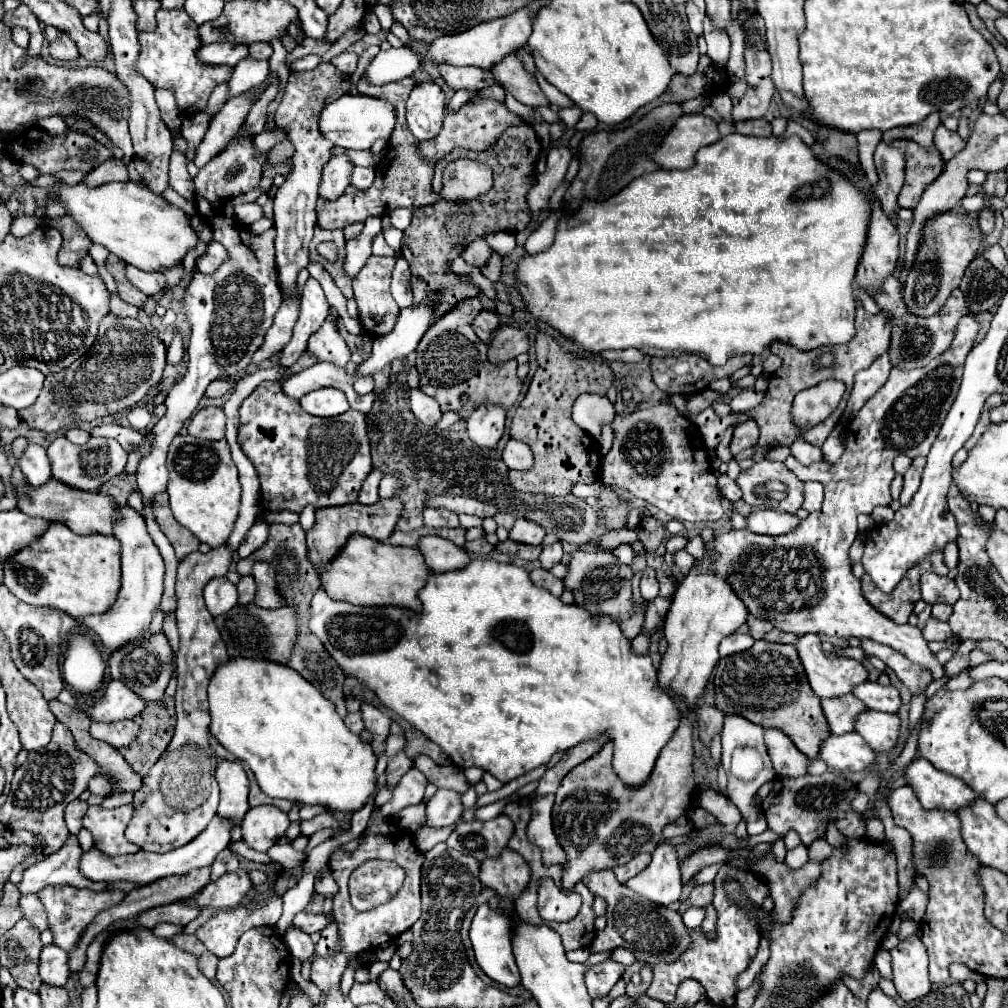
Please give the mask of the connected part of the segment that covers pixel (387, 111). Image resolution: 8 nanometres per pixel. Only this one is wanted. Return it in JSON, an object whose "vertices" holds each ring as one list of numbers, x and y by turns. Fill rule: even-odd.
{"vertices":[[345,94,337,100,333,100,331,104,327,104,321,114,319,114,319,130,321,134,331,140,337,146,343,148,355,148,355,150,365,150,371,148,371,144,377,138,385,138,389,140,391,130,395,126,395,110,389,102,385,100,377,100,377,98,369,98,369,96,351,96]]}

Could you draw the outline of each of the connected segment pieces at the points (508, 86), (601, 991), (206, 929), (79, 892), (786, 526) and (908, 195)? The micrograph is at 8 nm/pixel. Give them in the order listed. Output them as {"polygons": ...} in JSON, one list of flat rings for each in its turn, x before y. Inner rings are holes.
{"polygons":[[[515,54,505,56,489,72,493,74,495,82,501,84,507,92,511,92,519,102,531,108,549,106,549,100,541,92,539,84,531,78,531,74,527,74,527,70,523,70,523,66,519,66,519,60,515,58]],[[605,960,601,964,591,966,585,972,585,984,587,984,589,996,591,998,605,996,611,990,611,986,621,978,623,972,625,972,625,968,617,962,611,962,611,960]],[[273,890,255,896,255,900,263,900,263,898,269,900,267,908,257,912,249,912,247,908,221,912,195,932,197,938,215,956,225,958,235,950,235,944,243,932,259,926,275,926,275,922,281,918,281,898,273,896]],[[63,884,63,886,47,886,47,888,39,890,37,896,45,906,45,912,49,918,49,930,53,932,53,944,69,952,75,946,75,942,79,940,83,926,87,926,87,922,91,922,91,918,95,918,95,914,99,910,105,910,107,906,119,904,125,898,125,892,121,892,121,890,93,892,89,888,75,888,75,886]],[[757,510,751,512,747,518,747,530,755,534,769,534,769,536,779,536,791,530,791,526,799,524,799,518,795,514,787,512,777,512,777,510]],[[911,140,897,142,899,146,905,146,907,154,907,166,905,166,905,184,899,192,899,208,913,208,925,186,931,184,943,170,943,160,935,148,923,150,919,144]]]}

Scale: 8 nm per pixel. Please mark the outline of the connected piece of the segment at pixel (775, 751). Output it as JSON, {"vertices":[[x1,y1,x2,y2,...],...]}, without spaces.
{"vertices":[[765,730,767,750,771,754,771,762,779,776,799,778,807,774,809,758,795,748,795,744,783,736,781,730]]}

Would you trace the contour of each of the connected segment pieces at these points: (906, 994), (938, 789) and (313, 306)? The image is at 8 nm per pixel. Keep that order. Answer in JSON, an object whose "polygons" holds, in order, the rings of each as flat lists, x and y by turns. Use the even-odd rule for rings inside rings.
{"polygons":[[[907,936,891,950,893,984,905,1000,917,1000,931,990,927,976,927,950,919,936]],[[915,758,905,768,905,780,927,810,939,808,955,812,977,798,963,780,935,770,925,758]],[[309,278,303,286,303,302,299,320,293,328,293,338,279,356,281,366,293,366,297,362,297,358,307,348,307,338,315,330,319,330,319,326,325,322,327,316,329,316,329,302,323,294,323,288,315,278]]]}

